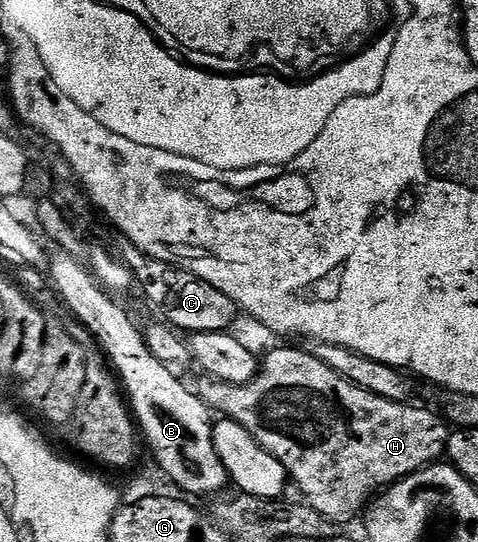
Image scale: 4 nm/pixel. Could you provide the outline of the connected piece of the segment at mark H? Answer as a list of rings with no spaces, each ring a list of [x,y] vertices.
[[[298,348],[272,349],[266,360],[264,356],[252,382],[225,384],[222,380],[202,378],[196,391],[207,408],[222,412],[218,414],[244,426],[258,445],[284,466],[293,487],[295,484],[306,495],[305,503],[339,526],[345,525],[345,520],[352,519],[358,511],[361,513],[391,484],[441,461],[446,456],[446,443],[452,431],[435,409],[434,413],[430,408],[417,408],[414,402],[401,404],[380,398],[348,382],[308,350],[301,352]]]

